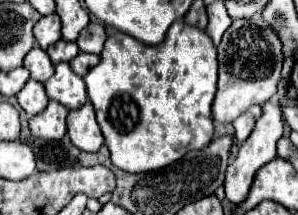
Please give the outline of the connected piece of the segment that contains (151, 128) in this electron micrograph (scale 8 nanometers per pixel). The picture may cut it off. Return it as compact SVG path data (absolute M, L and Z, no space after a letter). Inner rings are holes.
M183 19L175 21L175 25L171 25L171 29L167 31L167 37L155 47L151 45L143 45L141 41L125 35L125 33L115 33L113 37L109 37L105 41L105 47L101 51L101 61L99 65L95 65L87 77L85 77L85 83L87 83L87 95L89 95L89 101L93 103L95 111L97 111L97 123L103 131L103 137L105 137L105 145L109 147L111 151L111 161L115 167L123 169L123 171L129 171L129 173L141 173L141 171L155 171L155 169L161 169L161 167L167 167L169 163L181 159L187 151L191 149L205 149L213 137L213 117L211 117L211 103L213 103L213 97L215 97L215 91L217 91L217 49L213 45L213 41L207 37L205 31L201 29L195 29L193 25L187 25Z

